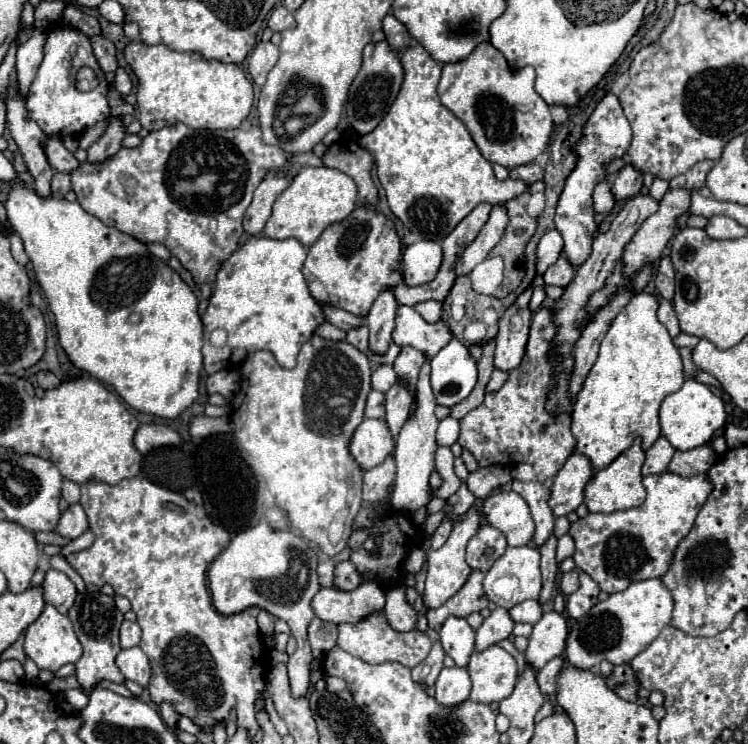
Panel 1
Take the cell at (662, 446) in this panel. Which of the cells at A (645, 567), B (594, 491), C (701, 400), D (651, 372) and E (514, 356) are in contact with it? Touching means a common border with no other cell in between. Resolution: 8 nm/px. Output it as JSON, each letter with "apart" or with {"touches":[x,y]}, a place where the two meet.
{"A":{"touches":[655,473]},"B":{"touches":[643,463]},"C":{"touches":[669,442]},"D":{"touches":[653,443]},"E":"apart"}

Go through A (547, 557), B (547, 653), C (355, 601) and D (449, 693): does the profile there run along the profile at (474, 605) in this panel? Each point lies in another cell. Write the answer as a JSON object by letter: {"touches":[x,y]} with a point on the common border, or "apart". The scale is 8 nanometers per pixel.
{"A":"apart","B":"apart","C":"apart","D":"apart"}

